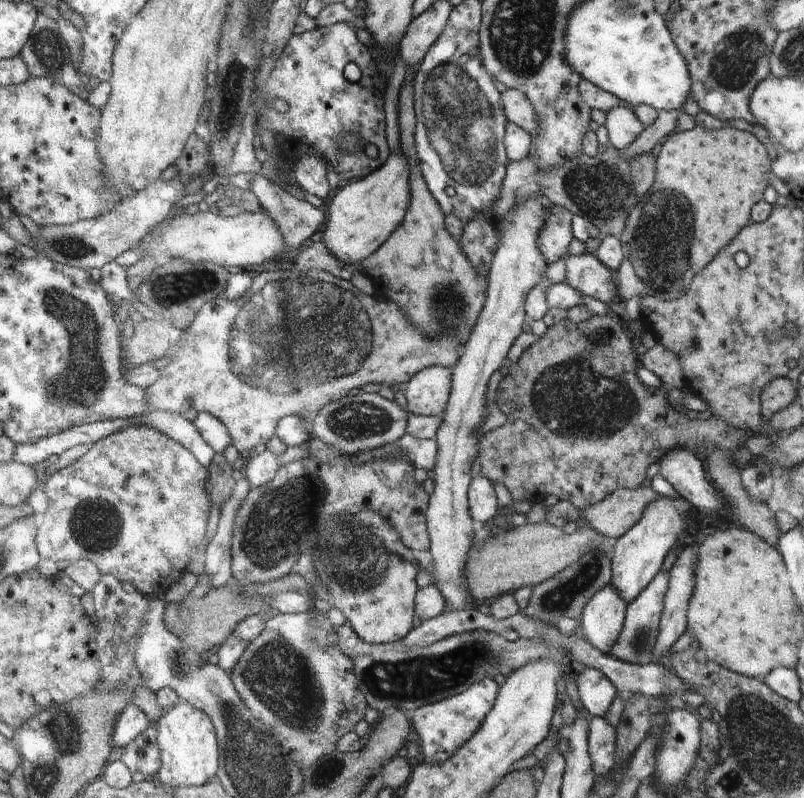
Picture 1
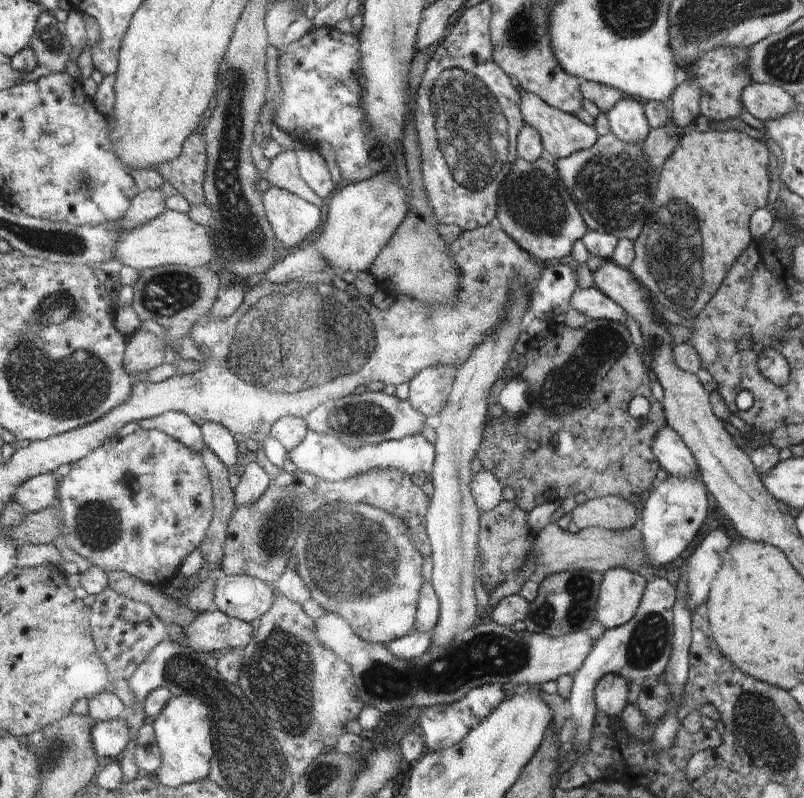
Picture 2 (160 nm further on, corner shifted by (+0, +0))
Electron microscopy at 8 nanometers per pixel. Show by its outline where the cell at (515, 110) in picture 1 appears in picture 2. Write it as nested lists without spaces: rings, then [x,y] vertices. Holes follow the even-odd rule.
[[[520,91],[520,112],[524,118],[524,124],[534,128],[540,136],[545,156],[552,160],[567,158],[570,154],[591,148],[598,141],[598,134],[593,126],[581,122],[577,116],[564,113],[558,108],[545,104],[538,96],[526,91]]]

